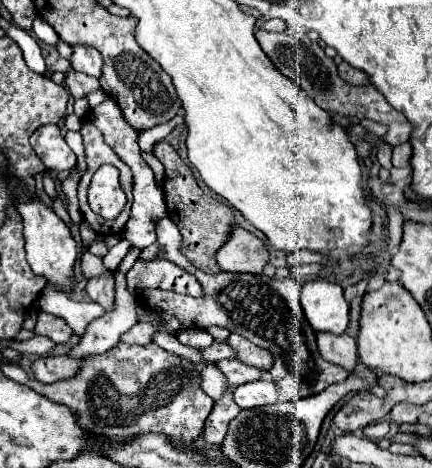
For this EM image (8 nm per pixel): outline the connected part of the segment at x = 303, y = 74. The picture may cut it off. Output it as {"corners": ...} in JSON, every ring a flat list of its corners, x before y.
{"corners":[[256,30,256,40,258,40,260,48,264,50,264,54,272,60,272,64,284,76,288,76,296,86,300,86,320,108,334,112,334,114,340,114,344,118,346,116,352,116,358,120,368,118,368,120,384,124,388,128,384,140,390,146,398,146,402,142,408,142,408,138,412,134,412,124,406,120,406,116,396,112,372,84,370,86,350,86,344,80,340,80,334,60,330,60,316,42,310,42,310,40,300,42,284,32,278,34,278,32,264,32,264,30]]}

